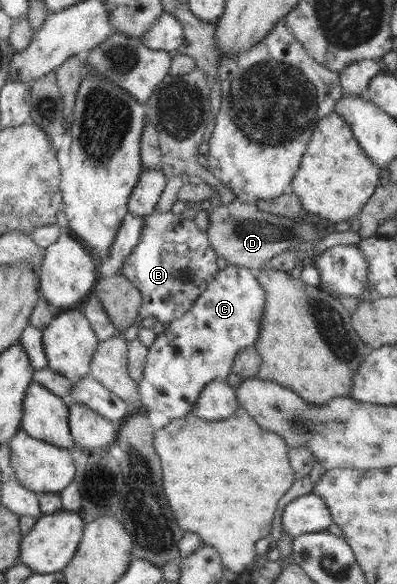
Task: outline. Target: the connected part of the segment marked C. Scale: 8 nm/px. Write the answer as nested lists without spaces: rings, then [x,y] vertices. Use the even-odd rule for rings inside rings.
[[[228,265],[219,270],[189,311],[168,323],[149,347],[143,379],[138,381],[140,403],[143,407],[147,407],[148,411],[161,412],[171,420],[191,414],[203,387],[213,380],[225,380],[232,372],[234,357],[239,350],[254,345],[259,335],[263,307],[264,291],[254,271],[236,265]]]

